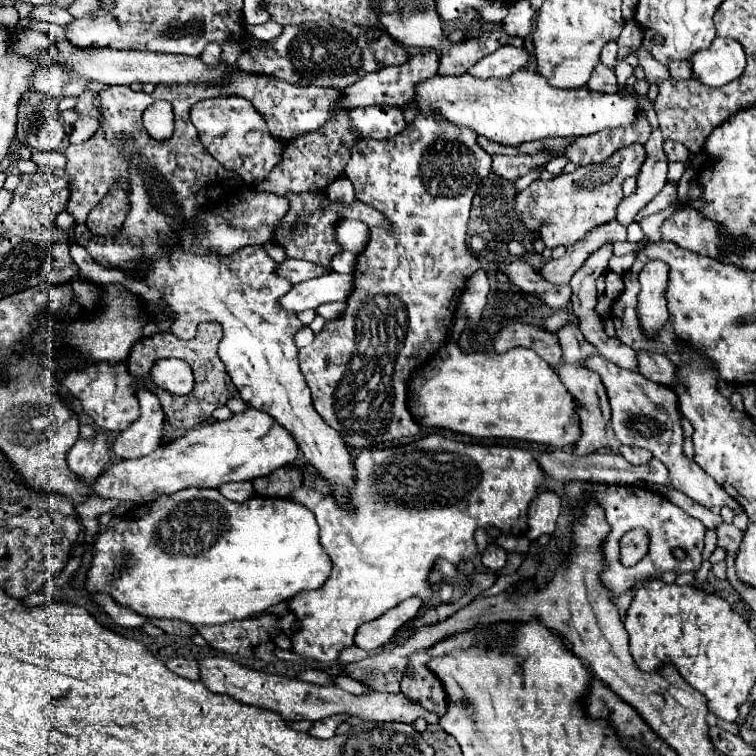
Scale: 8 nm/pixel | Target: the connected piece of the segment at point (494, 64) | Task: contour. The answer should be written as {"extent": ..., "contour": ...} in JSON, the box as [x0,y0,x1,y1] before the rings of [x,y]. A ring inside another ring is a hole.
{"extent":[467,45,529,79],"contour":[[[503,45],[501,49],[493,51],[491,55],[477,61],[467,73],[477,79],[491,79],[491,77],[507,77],[529,63],[529,51],[517,49],[513,45]]]}

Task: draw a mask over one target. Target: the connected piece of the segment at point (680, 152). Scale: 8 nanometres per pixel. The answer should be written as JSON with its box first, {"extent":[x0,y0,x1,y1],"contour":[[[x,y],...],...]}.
{"extent":[665,141,689,163],"contour":[[[665,141],[665,155],[669,161],[681,161],[681,163],[689,161],[689,149],[677,141]]]}

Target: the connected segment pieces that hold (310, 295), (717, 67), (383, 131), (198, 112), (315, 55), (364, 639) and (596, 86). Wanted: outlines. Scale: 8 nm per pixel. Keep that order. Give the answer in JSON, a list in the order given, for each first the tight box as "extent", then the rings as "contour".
[{"extent":[279,271,353,313],"contour":[[[331,271],[323,277],[293,285],[293,289],[287,295],[283,295],[279,303],[283,309],[299,313],[305,309],[317,309],[323,303],[347,301],[351,291],[353,291],[353,277]]]},{"extent":[691,37,745,87],"contour":[[[717,37],[709,49],[697,51],[691,57],[693,75],[709,87],[723,87],[745,71],[745,51],[735,39]]]},{"extent":[349,105,407,139],"contour":[[[373,105],[373,107],[357,107],[349,113],[351,129],[357,131],[357,137],[373,137],[373,139],[389,139],[401,133],[407,125],[403,121],[401,107]]]},{"extent":[191,97,287,187],"contour":[[[215,97],[193,105],[191,123],[197,127],[203,147],[229,171],[235,171],[249,187],[261,183],[269,171],[281,163],[287,149],[285,139],[269,133],[265,117],[243,97]]]},{"extent":[237,19,407,87],"contour":[[[329,19],[305,25],[287,25],[283,33],[265,47],[243,53],[237,65],[241,65],[243,71],[277,77],[293,85],[347,87],[353,81],[359,81],[365,73],[403,65],[407,59],[407,49],[383,29],[363,29],[341,19]]]},{"extent":[355,597,423,651],"contour":[[[411,597],[411,599],[403,601],[401,605],[389,609],[377,621],[361,625],[355,635],[355,645],[365,651],[377,651],[379,647],[387,645],[393,639],[393,635],[397,633],[397,629],[407,625],[417,615],[421,605],[423,603],[419,597]]]},{"extent":[589,65,617,93],"contour":[[[597,65],[591,79],[589,79],[589,89],[593,91],[603,91],[603,93],[617,93],[617,79],[615,79],[615,73],[605,69],[605,65]]]}]

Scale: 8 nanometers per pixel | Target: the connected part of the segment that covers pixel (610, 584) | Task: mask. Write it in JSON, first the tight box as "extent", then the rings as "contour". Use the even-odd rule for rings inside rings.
{"extent":[563,481,707,597],"contour":[[[571,481],[565,485],[563,491],[567,495],[569,513],[575,521],[579,521],[585,515],[585,505],[589,503],[589,499],[593,499],[605,511],[605,519],[611,525],[611,531],[601,543],[601,549],[603,549],[601,553],[605,561],[605,569],[601,571],[601,583],[611,597],[619,597],[625,591],[635,589],[641,581],[651,581],[655,577],[661,577],[667,571],[695,573],[701,567],[701,551],[705,545],[703,539],[707,529],[699,519],[693,519],[691,515],[681,511],[665,495],[639,485],[601,485],[601,483],[589,483],[589,481]],[[635,527],[643,527],[649,533],[649,551],[637,565],[625,567],[619,561],[619,551],[621,551],[619,541],[627,531]],[[673,547],[683,547],[687,553],[687,559],[677,561],[671,555]]]}

